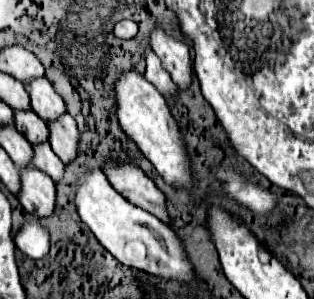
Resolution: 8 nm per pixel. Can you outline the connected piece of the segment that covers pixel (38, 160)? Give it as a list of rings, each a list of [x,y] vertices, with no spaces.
[[[38,143],[38,145],[32,145],[32,149],[34,149],[34,167],[44,171],[48,177],[52,177],[54,183],[60,183],[64,177],[64,163],[56,157],[50,145]]]

